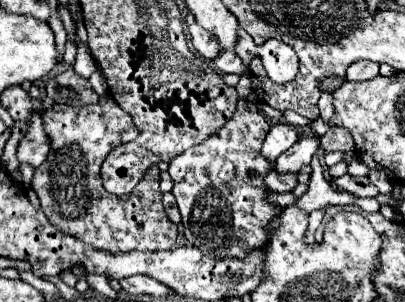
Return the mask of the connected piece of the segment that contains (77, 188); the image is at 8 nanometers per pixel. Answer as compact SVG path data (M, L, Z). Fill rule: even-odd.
M100 98L90 106L54 104L44 112L44 130L50 136L52 152L32 178L32 190L38 194L44 214L56 228L108 252L130 250L172 250L178 226L170 222L162 206L160 170L152 166L130 196L114 196L104 190L100 166L112 146L136 138L132 118L112 100Z

